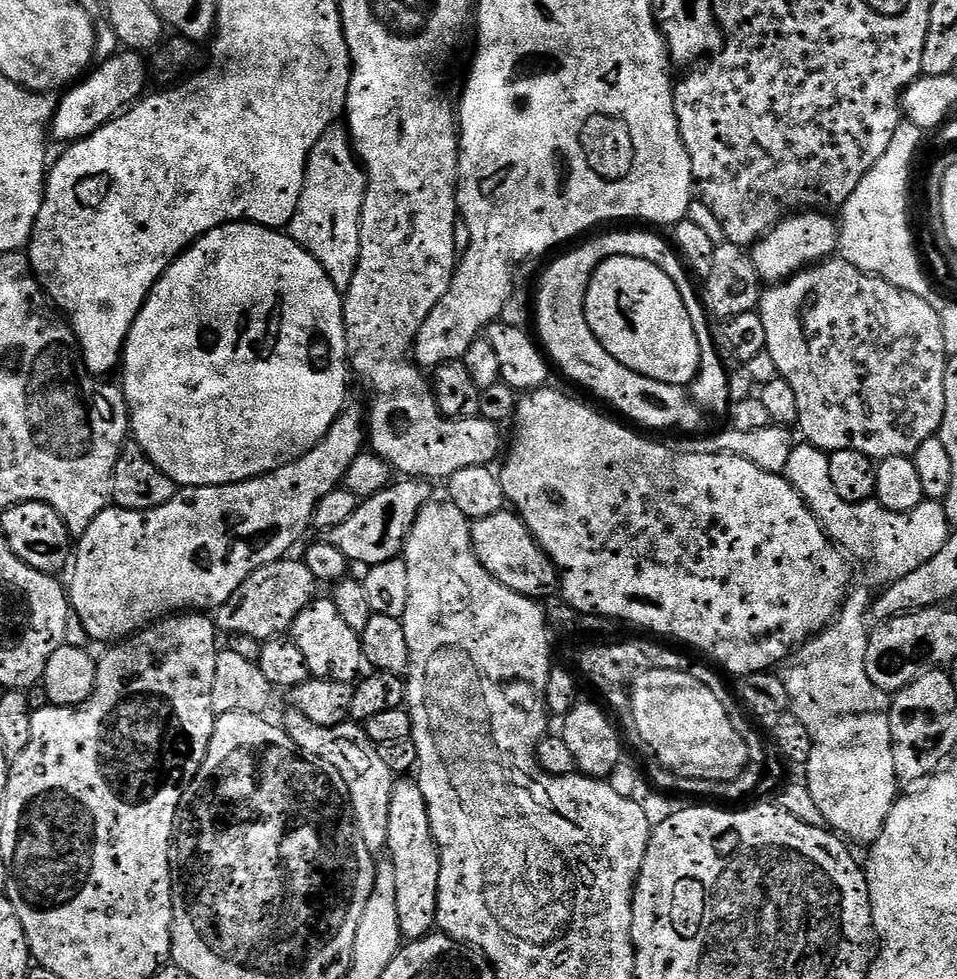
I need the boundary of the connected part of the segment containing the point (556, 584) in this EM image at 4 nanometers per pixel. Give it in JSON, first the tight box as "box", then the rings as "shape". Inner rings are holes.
{"box":[472,510,560,602],"shape":[[[515,510],[490,514],[490,518],[472,521],[472,549],[484,569],[502,586],[537,602],[557,595],[560,587],[560,569],[544,554],[540,543],[530,534],[526,522]]]}

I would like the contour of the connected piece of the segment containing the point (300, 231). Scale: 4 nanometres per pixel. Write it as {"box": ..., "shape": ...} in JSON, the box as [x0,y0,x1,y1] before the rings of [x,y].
{"box":[286,126,368,294],"shape":[[[340,126],[329,128],[322,138],[318,138],[314,150],[310,150],[302,198],[298,198],[298,210],[294,210],[294,218],[288,223],[286,232],[320,263],[330,282],[334,282],[342,294],[347,292],[350,282],[354,282],[354,270],[360,261],[360,215],[367,189],[368,174],[358,159],[356,149],[352,147],[349,133]]]}

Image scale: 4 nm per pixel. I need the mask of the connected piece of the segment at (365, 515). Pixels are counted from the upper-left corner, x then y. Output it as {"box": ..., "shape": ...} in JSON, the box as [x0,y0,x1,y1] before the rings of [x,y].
{"box":[322,478,433,568],"shape":[[[400,478],[389,483],[378,494],[361,499],[354,514],[350,514],[342,526],[327,529],[322,536],[323,543],[342,550],[353,565],[364,564],[373,568],[382,562],[401,559],[404,543],[408,541],[418,514],[433,499],[428,484],[431,483],[424,478]]]}

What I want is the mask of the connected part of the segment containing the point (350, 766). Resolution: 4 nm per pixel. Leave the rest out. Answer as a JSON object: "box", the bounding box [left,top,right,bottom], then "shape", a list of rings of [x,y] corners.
{"box":[286,714,394,854],"shape":[[[292,714],[286,723],[288,737],[310,756],[317,756],[322,762],[334,766],[338,774],[346,782],[348,800],[352,803],[352,818],[356,821],[362,834],[362,842],[366,842],[366,850],[380,854],[388,847],[388,819],[390,818],[390,800],[394,787],[394,774],[386,762],[382,762],[382,754],[377,744],[359,723],[345,722],[327,728],[310,722],[310,718]]]}

